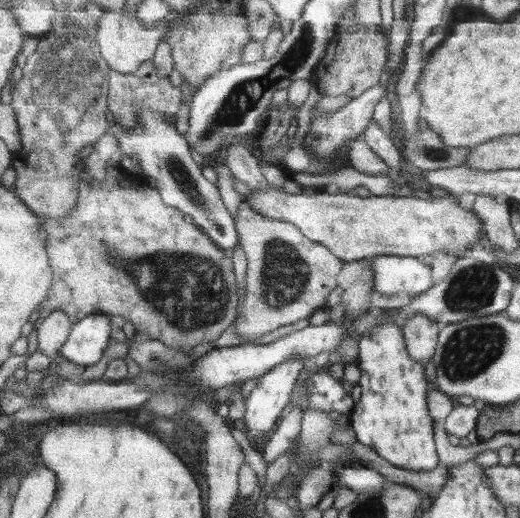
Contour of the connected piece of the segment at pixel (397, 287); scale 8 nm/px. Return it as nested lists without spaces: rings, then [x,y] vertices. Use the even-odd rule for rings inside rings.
[[[375,255],[366,260],[372,270],[372,282],[375,291],[383,296],[406,292],[412,297],[431,288],[434,284],[431,278],[430,266],[422,258],[415,257],[396,257],[391,255]]]

